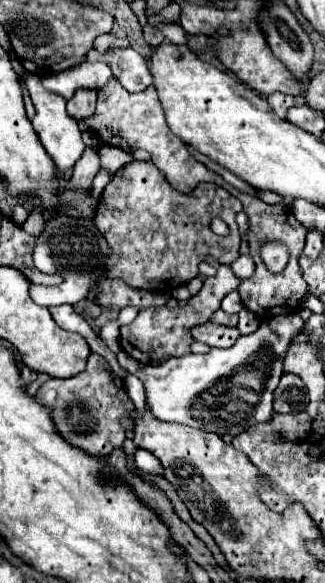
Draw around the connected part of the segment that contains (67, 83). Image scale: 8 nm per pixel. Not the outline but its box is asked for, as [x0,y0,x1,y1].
[42,61,112,99]

